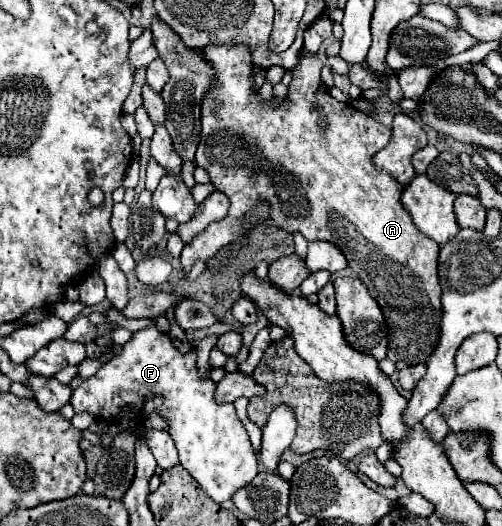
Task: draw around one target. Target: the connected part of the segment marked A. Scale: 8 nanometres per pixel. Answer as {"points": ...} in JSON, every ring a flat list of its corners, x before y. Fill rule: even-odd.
{"points":[[237,43,237,45,209,45,205,47,203,51,199,51,203,55,203,59,207,59,207,63,211,65,213,69,213,87,207,91,205,99,203,99,203,105,201,105,201,123,203,123,203,131,201,131,201,143,197,147,197,165,203,167,209,177,211,177,211,185,225,193,231,201,231,207,229,207,229,213,225,219,221,219,219,223,211,223,203,233,199,233,189,245,185,245,183,253,181,253,181,263,183,263,183,269,185,273,191,271,191,267,197,263,197,261,207,261,209,257,215,255,215,251,219,251,221,247,229,245,231,241,235,241,239,235,243,235,243,231,247,229,247,223,243,221,245,215,255,207,255,205,261,205,261,203,267,203,269,205,269,217,261,223,265,227,277,227,277,229,283,229,283,231,289,231,289,233,295,233,295,231,301,231,305,235,307,241,329,241,329,243,335,243,337,247,341,247,341,251,347,255,347,261,349,261,349,267,359,275,359,279,367,285,371,297,379,303,379,307,383,309,383,315,385,315,385,323,387,323,387,329,389,329,389,353,387,353,387,359,391,359,397,367,403,367,403,365,415,365,415,363,425,363,425,359,431,355,431,351,435,349,435,345,439,343,439,335,441,335,441,315,443,315,443,309,441,309,441,283,439,283,439,245,429,239,427,235,423,235,411,215,405,211,403,203,401,203,401,193,403,193,403,187,391,177,387,175,385,171,379,171,375,165,373,165,373,155,385,147,391,139,391,129,387,129,385,125,381,125,377,119,353,109,351,105,347,103,341,103,337,101,325,87,325,83,321,81,321,67,323,63,317,59,317,57,303,57,299,61,299,65,291,71,291,85,289,85,289,93,285,99,277,99,277,97,271,97,269,101,265,101,261,97,261,91,253,87,253,81,255,81,255,75,253,75,253,67,251,67,251,51,247,51,247,45,243,43],[321,119,327,119,325,125,321,125,319,121],[415,345,417,349,409,353,409,347]]}

